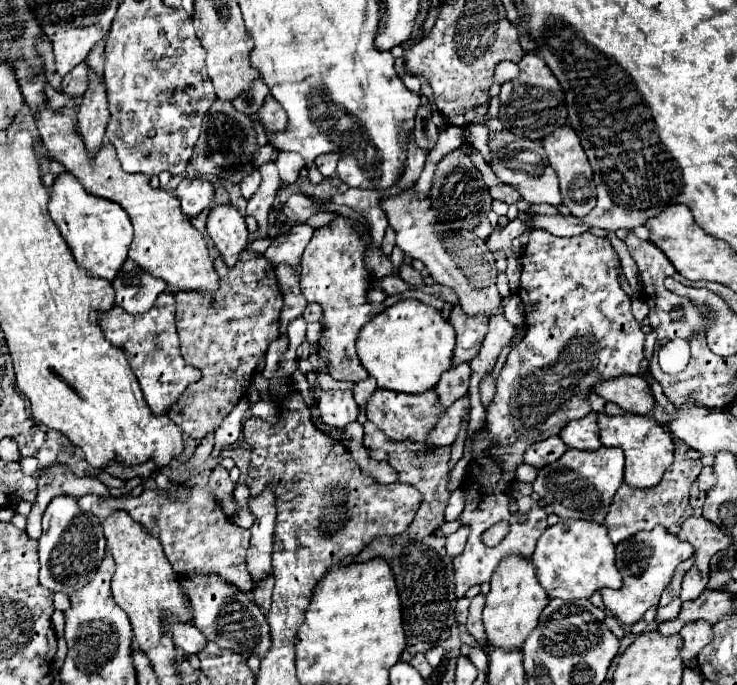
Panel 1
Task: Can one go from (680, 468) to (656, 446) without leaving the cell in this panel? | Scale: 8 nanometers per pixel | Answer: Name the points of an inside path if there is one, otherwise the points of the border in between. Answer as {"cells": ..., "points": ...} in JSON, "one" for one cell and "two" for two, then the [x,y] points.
{"cells":"two","points":[[624,482],[627,485],[632,485],[634,488],[649,488],[657,485],[663,478],[663,473],[674,461],[675,441]]}

